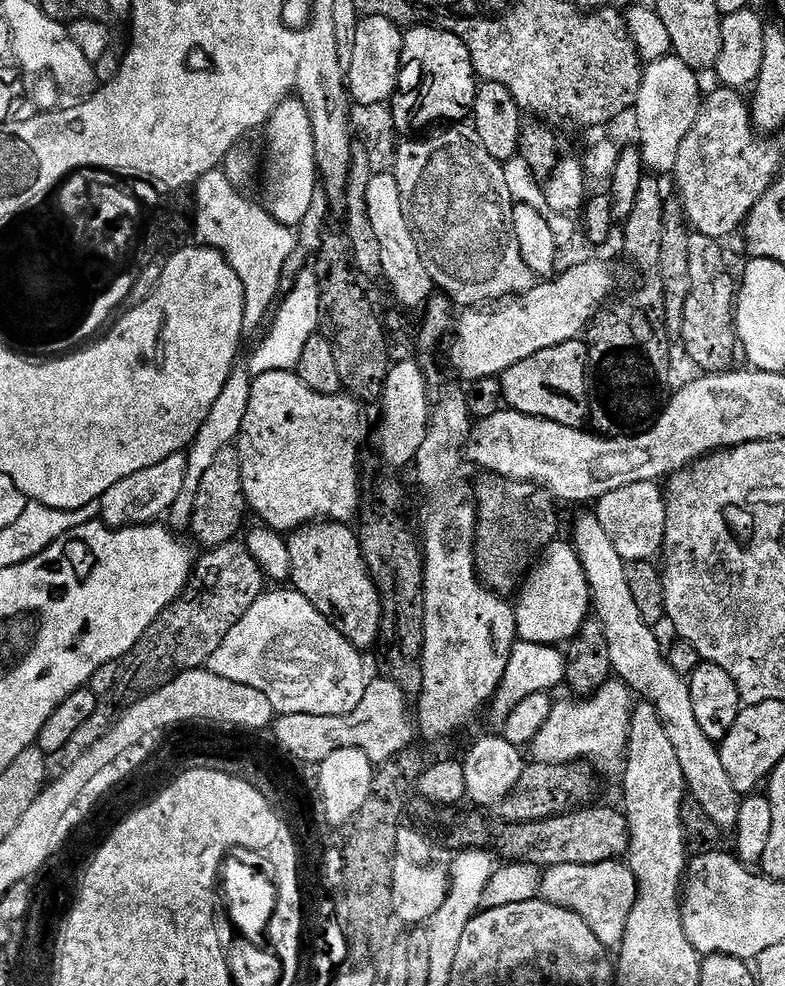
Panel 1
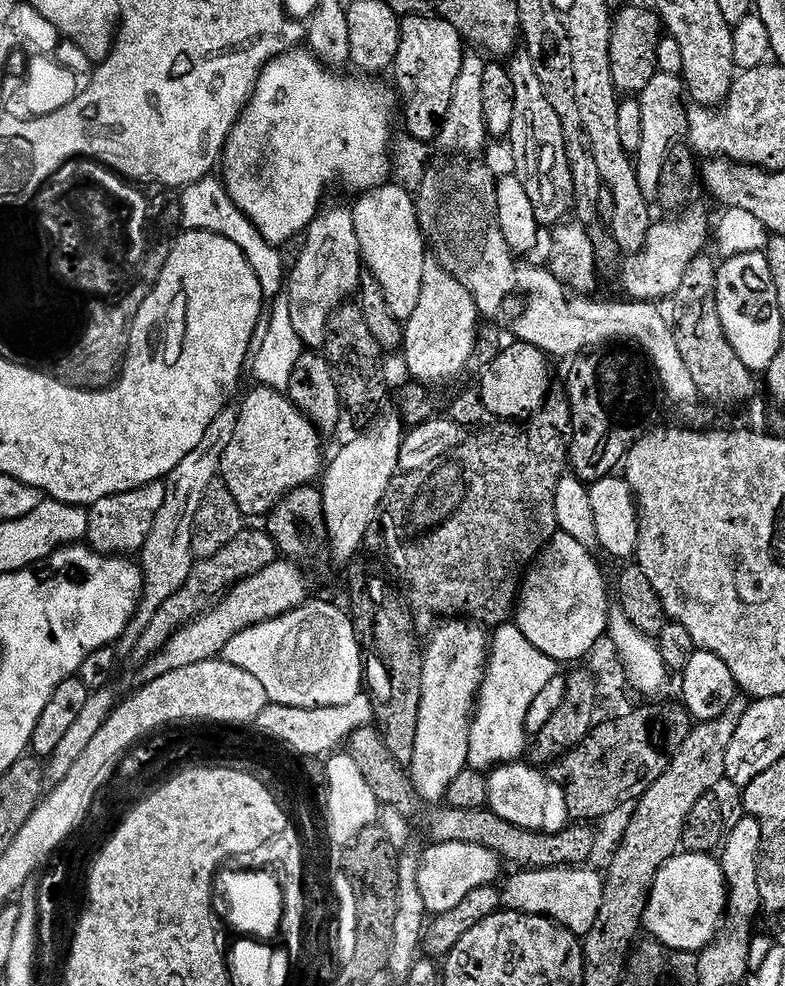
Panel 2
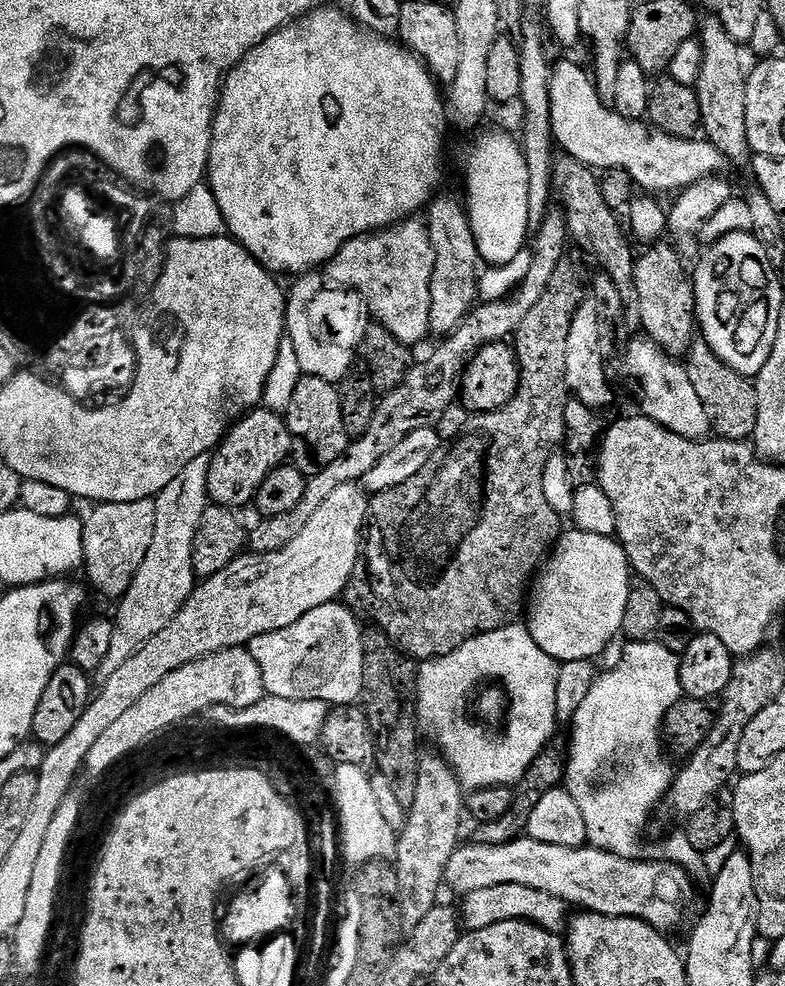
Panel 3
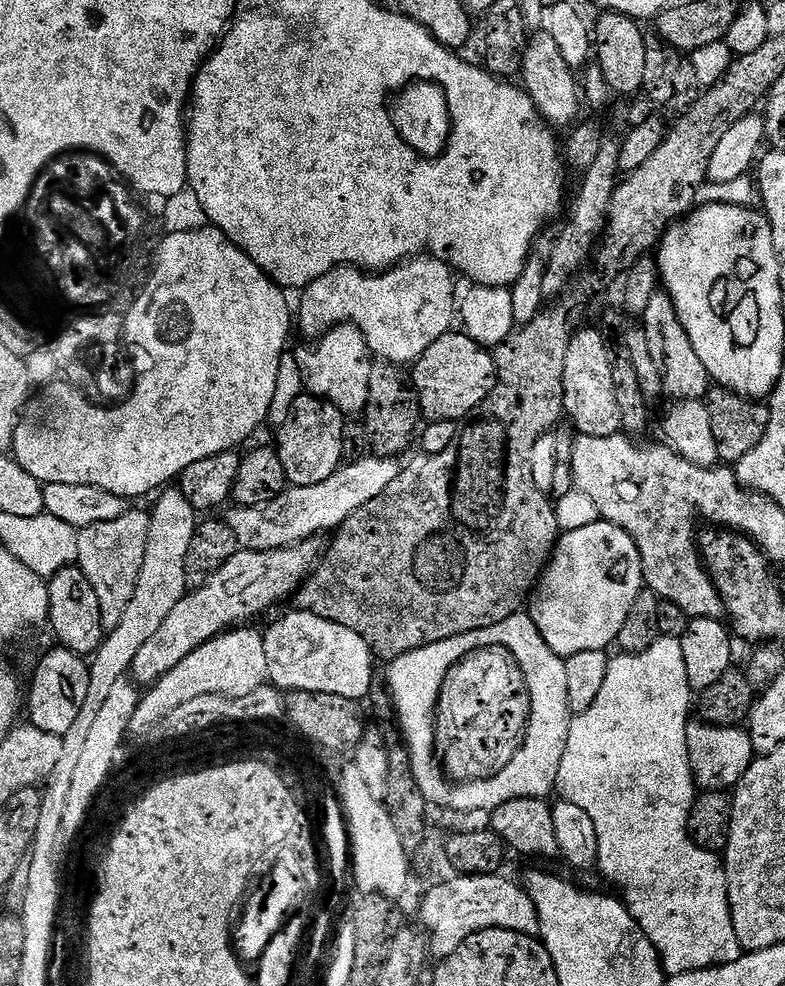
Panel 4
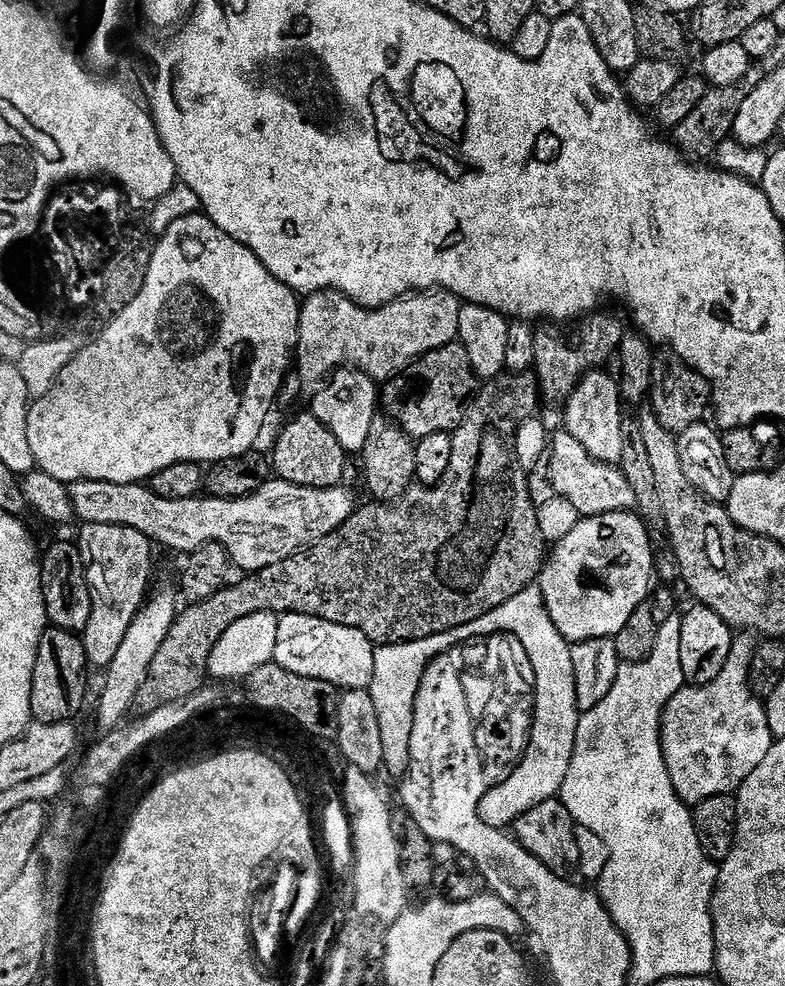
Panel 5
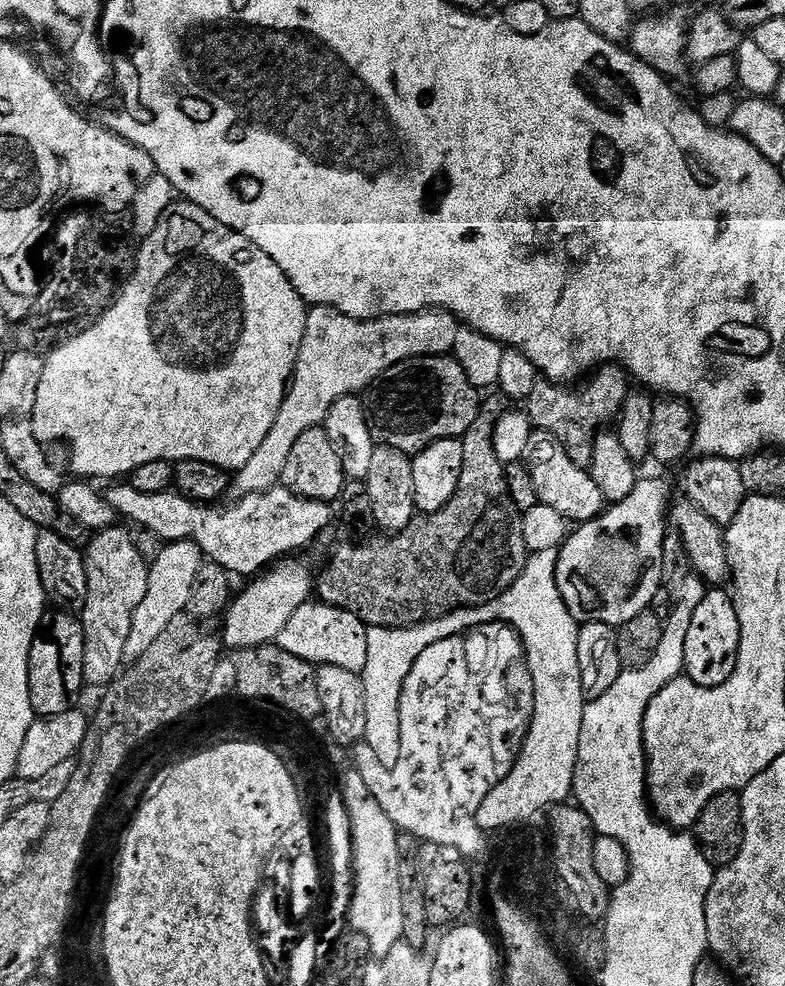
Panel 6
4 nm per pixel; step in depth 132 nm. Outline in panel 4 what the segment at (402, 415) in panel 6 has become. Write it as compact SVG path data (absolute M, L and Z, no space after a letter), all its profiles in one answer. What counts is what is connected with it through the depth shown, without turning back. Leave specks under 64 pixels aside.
M453 330L442 334L442 338L438 338L438 342L431 344L425 352L420 355L420 359L411 365L410 384L415 391L415 397L420 400L420 411L425 421L431 422L433 420L455 420L457 422L463 421L465 418L471 417L472 412L481 402L492 393L492 387L496 385L496 363L492 357L492 352L484 348L478 342L474 342L474 338L467 336L462 330Z

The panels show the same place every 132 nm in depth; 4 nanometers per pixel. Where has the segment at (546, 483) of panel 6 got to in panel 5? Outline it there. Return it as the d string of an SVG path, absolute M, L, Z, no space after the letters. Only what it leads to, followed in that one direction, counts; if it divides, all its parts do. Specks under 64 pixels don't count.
M566 430L559 431L551 433L550 459L547 461L552 471L556 494L566 498L566 502L571 502L574 505L574 510L578 510L581 517L601 516L607 512L626 512L635 509L634 490L631 489L631 484L628 483L619 467L615 464L603 464L595 460L586 450L586 446L582 446L582 442L578 442L578 438L574 438L574 434L570 434Z

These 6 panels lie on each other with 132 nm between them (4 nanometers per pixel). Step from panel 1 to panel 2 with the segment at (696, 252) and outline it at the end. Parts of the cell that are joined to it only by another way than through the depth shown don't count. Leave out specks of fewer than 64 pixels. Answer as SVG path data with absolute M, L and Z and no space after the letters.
M701 254L694 258L694 262L690 262L688 272L682 278L682 286L678 286L678 290L670 297L670 305L672 304L670 323L674 342L678 342L678 350L682 353L682 362L686 362L690 374L694 374L694 386L698 386L700 391L699 399L709 400L712 404L721 404L724 408L736 408L739 404L747 405L757 395L757 377L748 369L746 362L742 362L742 358L734 354L734 346L730 346L726 338L726 330L722 330L722 318L718 318L718 302L716 301L718 264L715 259L713 260L708 257L708 254Z

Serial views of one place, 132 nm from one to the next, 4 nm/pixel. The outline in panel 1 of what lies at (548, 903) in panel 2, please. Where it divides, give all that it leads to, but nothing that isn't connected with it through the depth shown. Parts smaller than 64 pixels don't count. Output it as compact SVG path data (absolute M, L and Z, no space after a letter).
M607 860L594 866L554 866L543 869L543 874L539 899L578 914L598 934L598 942L610 950L619 949L636 901L636 879L627 863Z

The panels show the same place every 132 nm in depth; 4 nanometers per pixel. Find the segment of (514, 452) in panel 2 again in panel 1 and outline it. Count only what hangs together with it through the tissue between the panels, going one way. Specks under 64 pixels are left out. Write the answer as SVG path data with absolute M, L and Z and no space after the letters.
M491 474L483 478L484 484L474 488L474 500L478 505L474 549L476 572L487 588L501 598L508 598L519 589L540 553L557 539L558 504L538 484L526 480L507 480L505 476Z

